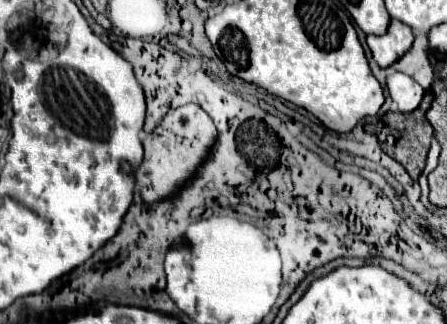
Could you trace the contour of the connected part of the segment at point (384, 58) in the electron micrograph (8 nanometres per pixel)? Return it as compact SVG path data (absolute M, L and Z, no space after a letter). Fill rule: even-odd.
M391 20L383 36L367 36L371 54L381 68L389 68L393 62L397 62L411 48L411 42L413 42L411 28L407 28L399 20Z

